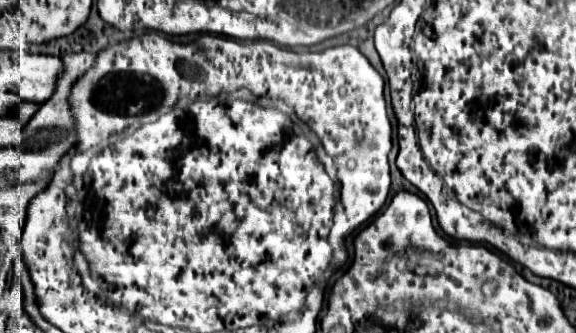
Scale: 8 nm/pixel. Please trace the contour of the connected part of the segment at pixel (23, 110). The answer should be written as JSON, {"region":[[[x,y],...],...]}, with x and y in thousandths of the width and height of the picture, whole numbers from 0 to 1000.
{"region":[[[36,306],[36,312],[30,318],[30,354],[33,354],[40,372],[47,372],[50,354],[61,342],[64,324],[68,324],[68,312],[57,312],[57,306]]]}

